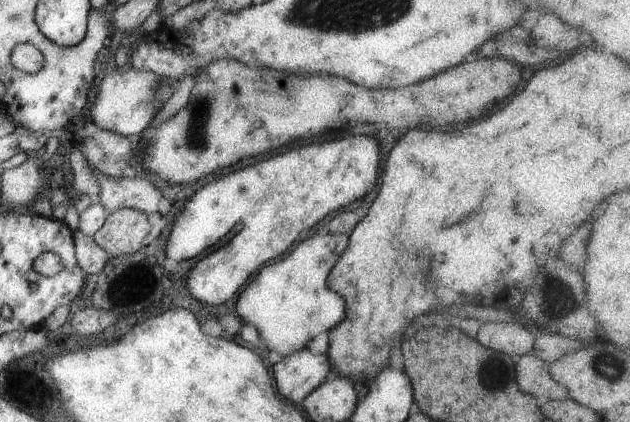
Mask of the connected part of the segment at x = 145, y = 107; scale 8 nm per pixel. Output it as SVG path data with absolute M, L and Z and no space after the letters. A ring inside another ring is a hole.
M126 65L98 79L94 101L88 111L87 120L97 129L112 131L118 135L141 135L148 127L162 102L157 101L155 91L161 80L153 73L129 68Z

